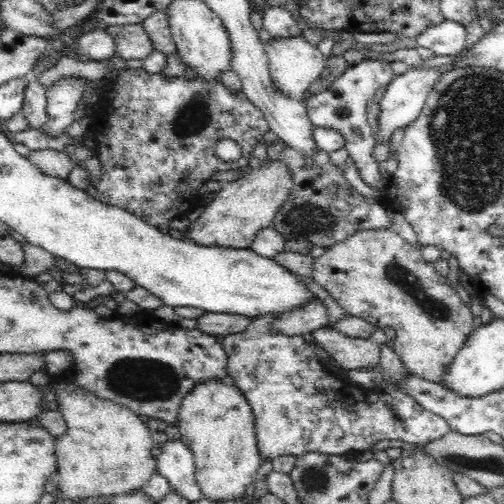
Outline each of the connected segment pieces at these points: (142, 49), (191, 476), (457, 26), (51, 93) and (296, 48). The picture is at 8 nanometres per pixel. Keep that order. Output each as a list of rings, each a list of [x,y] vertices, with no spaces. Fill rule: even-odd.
[[[143,23],[107,26],[107,31],[116,43],[115,54],[126,61],[134,60],[134,58],[144,60],[155,52]]]
[[[178,438],[168,439],[157,446],[161,450],[160,455],[157,457],[157,471],[168,479],[171,490],[179,492],[186,500],[190,500],[192,503],[198,502],[203,497],[203,494],[195,477],[194,455],[190,452],[187,444],[184,444],[184,441]]]
[[[444,19],[444,22],[427,28],[415,40],[418,46],[432,50],[437,56],[452,57],[464,50],[466,29],[459,22]]]
[[[64,76],[46,87],[48,120],[41,130],[50,136],[58,136],[67,131],[68,126],[78,119],[75,114],[78,102],[82,100],[85,88],[90,82],[79,76]]]
[[[300,34],[288,36],[288,38],[272,38],[266,43],[266,55],[269,59],[269,71],[273,85],[286,96],[297,98],[303,95],[306,88],[310,86],[325,69],[327,57],[321,54],[317,44],[308,42]]]

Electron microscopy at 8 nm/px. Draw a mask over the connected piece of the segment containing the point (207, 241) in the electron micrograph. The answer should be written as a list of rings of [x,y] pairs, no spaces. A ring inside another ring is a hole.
[[[267,156],[257,168],[250,168],[240,178],[223,184],[217,189],[217,196],[211,203],[206,203],[204,212],[199,219],[192,223],[187,230],[186,238],[195,244],[206,247],[223,247],[250,249],[256,235],[263,229],[272,225],[273,218],[280,210],[280,207],[288,200],[293,176],[291,170],[279,158],[270,160]]]

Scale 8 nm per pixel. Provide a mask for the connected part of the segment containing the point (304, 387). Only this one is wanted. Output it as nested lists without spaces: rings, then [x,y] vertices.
[[[272,314],[258,316],[253,320],[249,328],[246,328],[246,330],[236,335],[224,336],[224,340],[222,340],[221,343],[221,345],[224,347],[225,353],[228,355],[227,374],[233,378],[234,382],[236,382],[236,387],[238,387],[238,389],[244,393],[246,401],[248,401],[248,403],[250,403],[250,407],[252,407],[255,418],[255,435],[258,453],[260,453],[260,458],[262,461],[270,460],[270,462],[272,462],[279,456],[301,457],[307,452],[319,452],[326,455],[339,456],[348,454],[349,456],[354,456],[357,453],[368,451],[373,452],[373,446],[379,440],[403,440],[408,445],[425,445],[429,442],[432,442],[433,440],[442,438],[442,436],[444,436],[444,434],[449,431],[449,424],[446,422],[446,420],[430,411],[427,411],[426,409],[422,409],[422,407],[420,407],[410,396],[407,396],[403,393],[400,387],[400,382],[404,378],[400,378],[400,376],[406,376],[406,374],[409,374],[409,372],[407,372],[406,367],[403,366],[402,361],[399,359],[399,356],[396,354],[396,352],[394,352],[391,344],[387,345],[386,343],[382,343],[380,345],[380,358],[378,358],[378,363],[380,367],[382,367],[385,377],[379,391],[377,391],[375,395],[372,396],[369,391],[363,390],[363,388],[360,388],[358,385],[354,385],[347,379],[344,379],[343,377],[338,376],[336,373],[331,372],[314,351],[314,347],[312,347],[310,344],[308,337],[302,335],[284,336],[278,333],[278,331],[272,327],[272,324],[274,324],[276,320],[280,320],[280,316],[282,315]]]

